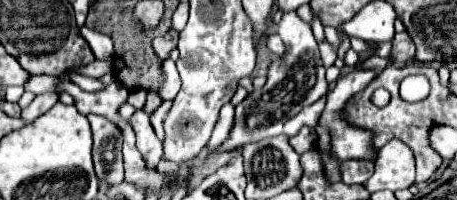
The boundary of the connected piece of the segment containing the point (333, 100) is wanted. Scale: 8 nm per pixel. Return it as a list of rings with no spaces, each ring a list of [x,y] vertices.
[[[361,70],[361,72],[349,72],[345,74],[343,78],[337,80],[337,86],[333,88],[333,92],[327,94],[327,104],[325,104],[325,110],[321,114],[321,120],[319,120],[319,126],[325,128],[331,136],[331,148],[329,148],[329,154],[319,150],[319,156],[321,156],[321,164],[323,164],[323,174],[325,174],[325,180],[329,184],[335,184],[335,182],[341,182],[341,164],[345,160],[371,160],[375,162],[377,160],[377,148],[373,148],[373,132],[367,130],[367,128],[361,128],[361,126],[355,126],[351,124],[343,110],[347,106],[347,102],[357,94],[361,92],[371,80],[375,78],[375,72],[371,70]]]

